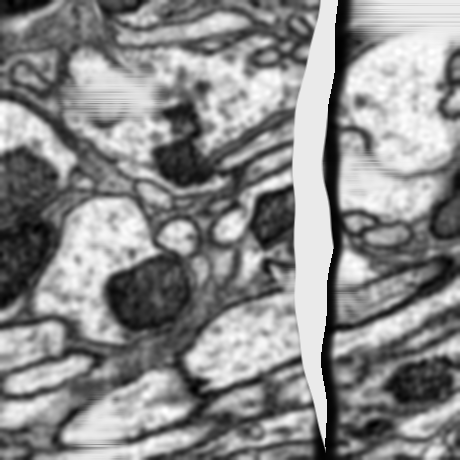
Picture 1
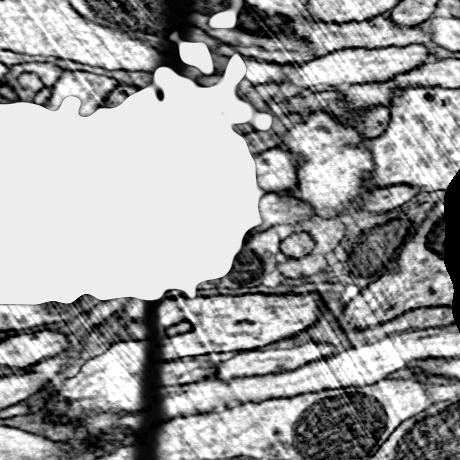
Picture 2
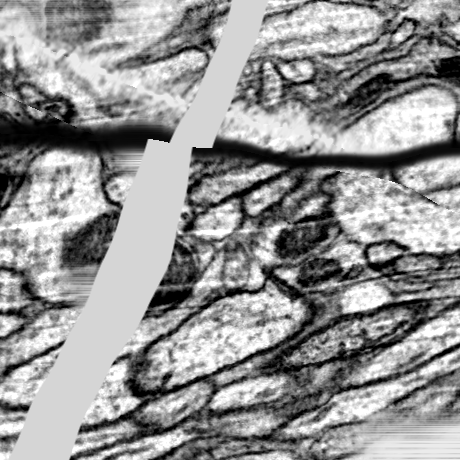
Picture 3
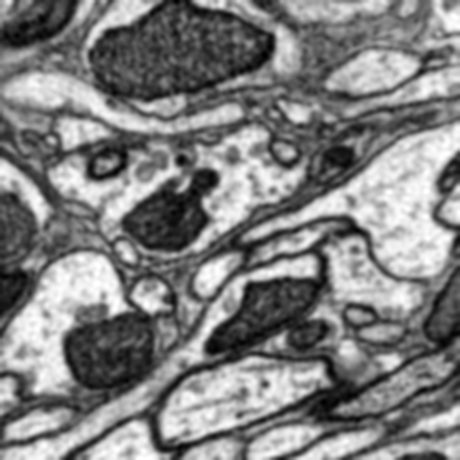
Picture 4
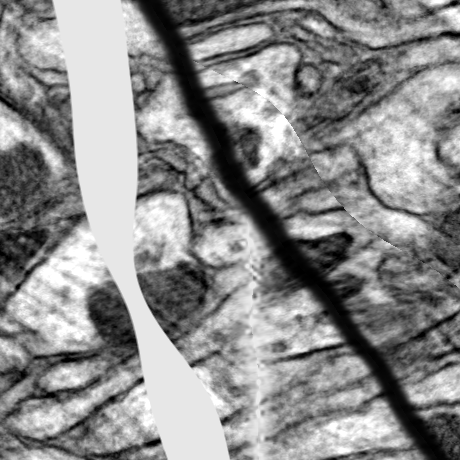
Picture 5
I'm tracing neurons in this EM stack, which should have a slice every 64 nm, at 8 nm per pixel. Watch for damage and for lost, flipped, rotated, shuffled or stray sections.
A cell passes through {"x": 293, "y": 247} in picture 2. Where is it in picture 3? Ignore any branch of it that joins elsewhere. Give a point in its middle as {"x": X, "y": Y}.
{"x": 383, "y": 254}

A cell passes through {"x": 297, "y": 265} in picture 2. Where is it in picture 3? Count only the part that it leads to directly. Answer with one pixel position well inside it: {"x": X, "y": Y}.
{"x": 417, "y": 266}

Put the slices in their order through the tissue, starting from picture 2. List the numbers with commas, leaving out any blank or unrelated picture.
2, 5, 4, 1, 3

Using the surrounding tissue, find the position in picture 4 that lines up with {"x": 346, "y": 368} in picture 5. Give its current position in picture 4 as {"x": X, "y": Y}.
{"x": 291, "y": 436}

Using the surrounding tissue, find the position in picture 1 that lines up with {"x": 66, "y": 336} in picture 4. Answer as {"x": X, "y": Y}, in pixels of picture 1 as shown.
{"x": 103, "y": 280}

